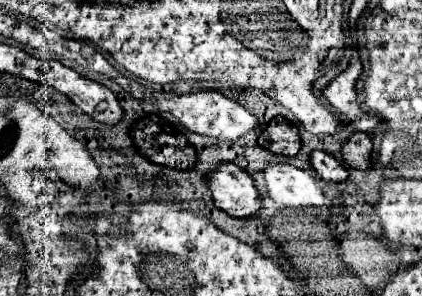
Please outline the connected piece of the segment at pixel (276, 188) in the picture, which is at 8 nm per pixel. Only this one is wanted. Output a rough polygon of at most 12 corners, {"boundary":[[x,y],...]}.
{"boundary":[[268,164],[270,198],[324,206],[322,182],[290,164]]}

